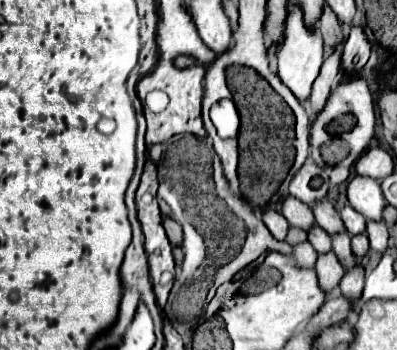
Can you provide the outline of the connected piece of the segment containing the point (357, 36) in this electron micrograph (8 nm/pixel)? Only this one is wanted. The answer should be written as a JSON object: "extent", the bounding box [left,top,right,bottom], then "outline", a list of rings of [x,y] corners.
{"extent":[342,26,370,72],"outline":[[[352,26],[350,34],[344,42],[344,56],[342,64],[348,72],[358,72],[368,62],[370,56],[370,42],[366,40],[366,34],[360,26]]]}

